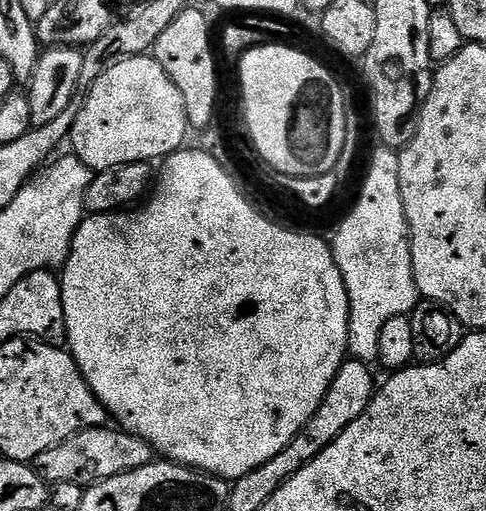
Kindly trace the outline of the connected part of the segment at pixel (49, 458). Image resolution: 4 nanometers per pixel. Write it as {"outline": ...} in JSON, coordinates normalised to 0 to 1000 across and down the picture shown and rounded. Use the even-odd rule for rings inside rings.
{"outline":[[[212,836],[206,840],[175,840],[91,883],[66,904],[70,918],[91,937],[97,949],[109,953],[115,945],[156,945],[171,953],[200,949],[214,937],[230,937],[239,930],[255,930],[263,922],[280,922],[298,910],[313,910],[321,900],[317,877],[296,859],[272,853],[249,838]]]}

